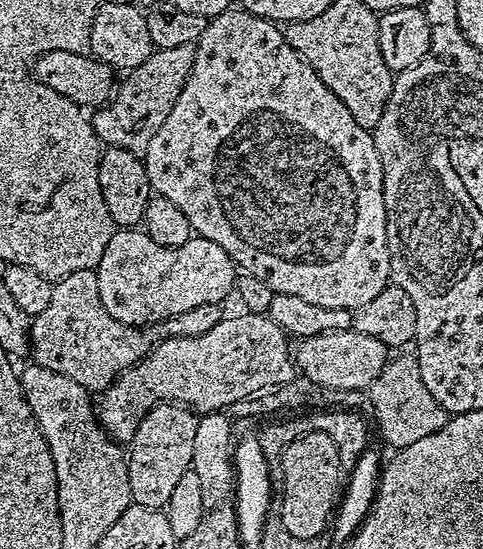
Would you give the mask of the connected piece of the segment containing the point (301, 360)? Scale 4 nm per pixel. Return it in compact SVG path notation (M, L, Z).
M353 327L303 337L296 345L297 372L312 383L320 383L320 387L336 387L340 391L369 390L391 357L391 350L380 339L372 339L372 335L364 335Z

